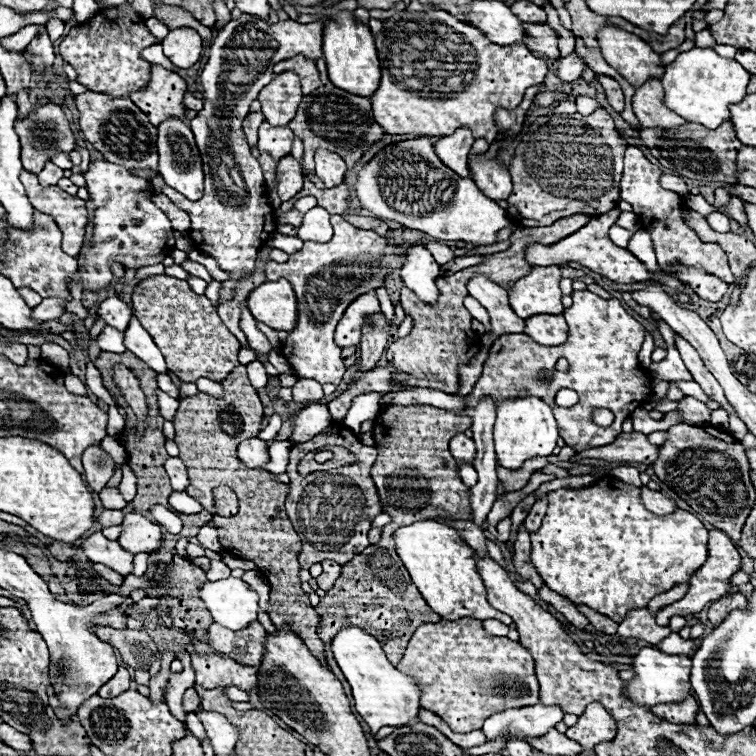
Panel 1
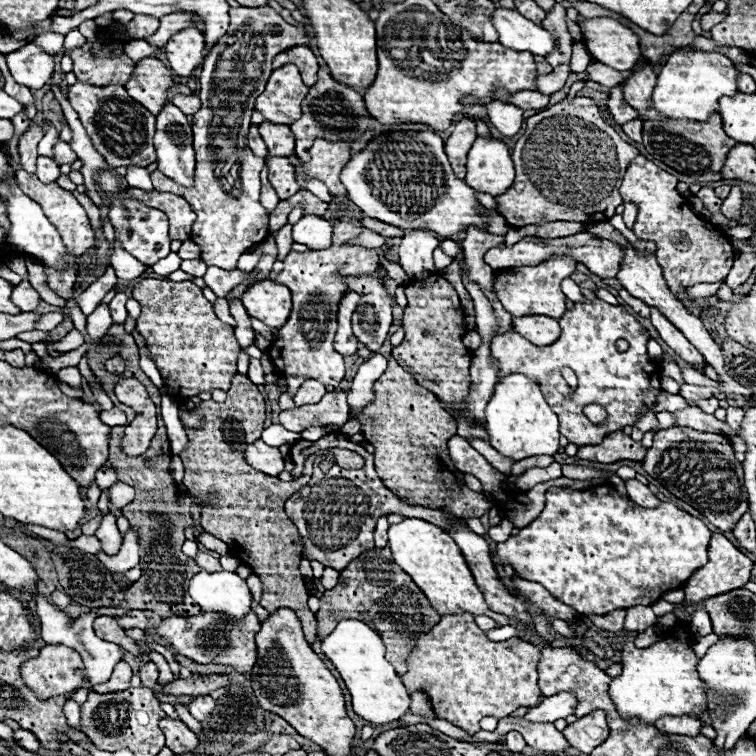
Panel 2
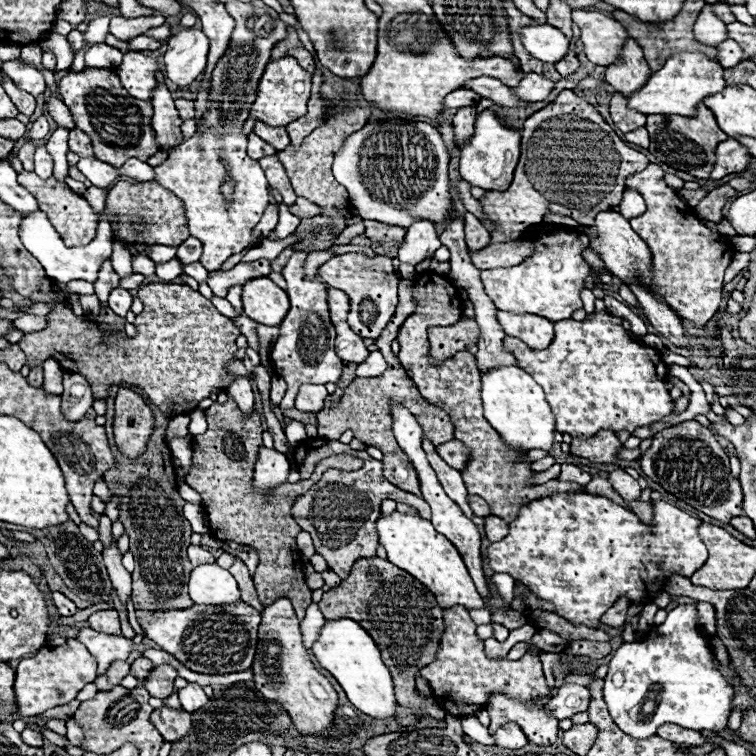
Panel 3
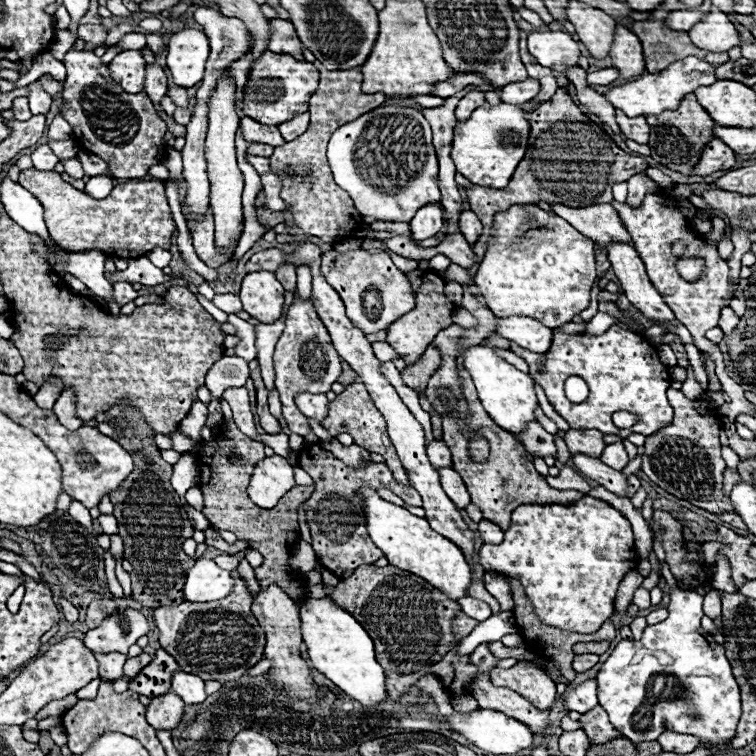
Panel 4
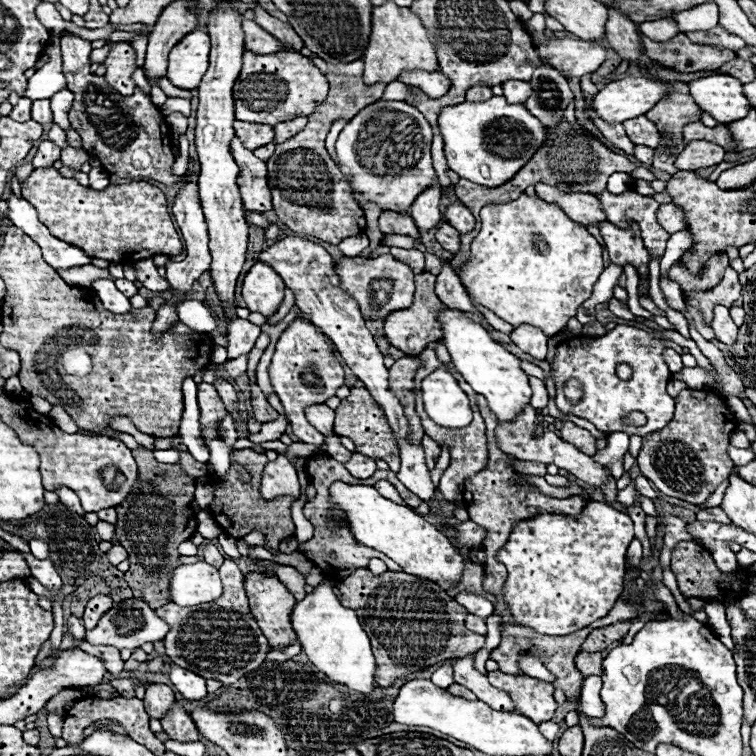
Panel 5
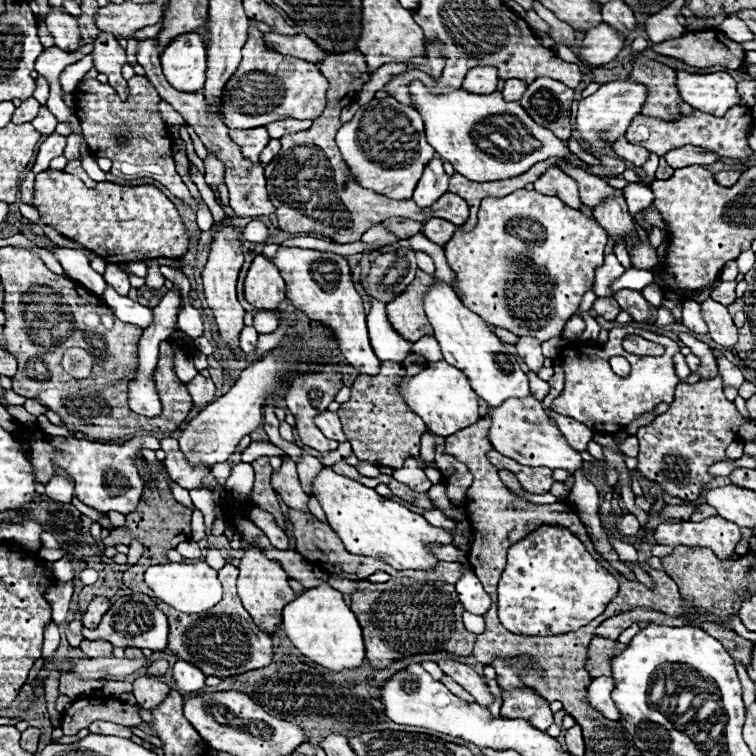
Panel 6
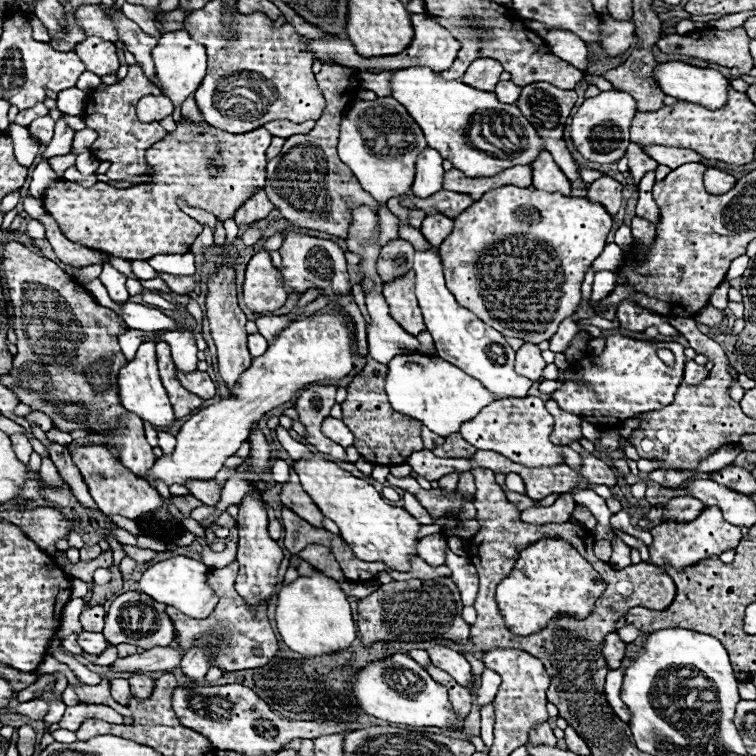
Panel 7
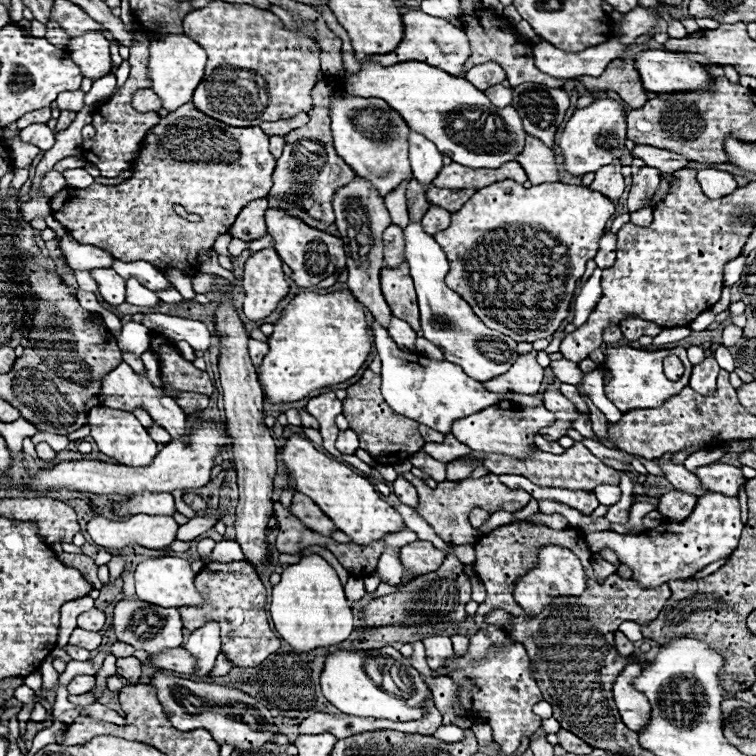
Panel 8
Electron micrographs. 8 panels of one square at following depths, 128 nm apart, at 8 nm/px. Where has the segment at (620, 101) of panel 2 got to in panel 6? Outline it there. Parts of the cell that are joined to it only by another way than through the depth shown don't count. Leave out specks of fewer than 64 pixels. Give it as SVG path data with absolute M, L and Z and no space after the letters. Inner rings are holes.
M736 106L734 110L728 110L726 116L722 116L722 118L714 118L710 114L702 114L702 112L694 110L692 116L682 116L674 122L638 114L630 122L630 128L626 130L626 140L632 144L638 144L638 146L644 146L648 152L654 152L658 156L664 156L666 152L670 152L674 148L682 148L682 146L690 144L690 146L702 146L706 150L714 150L718 156L742 160L742 158L752 156L752 148L748 146L748 140L746 140L746 134L748 134L752 122L754 122L752 110L746 106Z

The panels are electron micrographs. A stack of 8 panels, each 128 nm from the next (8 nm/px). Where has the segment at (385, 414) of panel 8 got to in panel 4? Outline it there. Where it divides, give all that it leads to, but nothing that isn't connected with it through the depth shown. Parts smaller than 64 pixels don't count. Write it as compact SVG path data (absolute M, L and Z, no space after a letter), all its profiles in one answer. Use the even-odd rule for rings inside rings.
M430 344L424 356L416 364L406 366L406 370L402 372L402 380L414 390L424 390L430 376L440 368L440 364L442 364L440 350L434 344ZM352 382L352 384L348 384L346 390L336 396L336 400L328 402L328 416L322 420L322 426L328 430L330 436L338 436L338 434L342 434L342 432L348 432L348 434L354 438L354 442L356 442L358 446L382 454L382 456L386 458L388 468L390 468L392 474L394 474L394 480L396 480L398 484L410 486L410 480L408 480L408 476L406 476L406 470L404 470L402 462L398 460L398 454L396 454L396 450L394 450L394 446L392 446L390 438L388 438L386 422L384 422L382 414L376 410L376 406L374 406L374 402L372 402L372 398L370 398L370 394L366 392L366 388L364 388L362 382Z

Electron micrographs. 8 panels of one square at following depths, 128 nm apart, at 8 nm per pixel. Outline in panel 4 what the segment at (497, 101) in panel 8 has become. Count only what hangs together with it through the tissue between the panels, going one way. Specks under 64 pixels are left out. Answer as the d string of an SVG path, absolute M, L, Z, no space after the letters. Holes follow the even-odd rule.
M526 78L522 82L510 82L502 88L502 102L520 106L520 104L534 100L534 96L538 96L538 92L540 92L540 82L534 78Z

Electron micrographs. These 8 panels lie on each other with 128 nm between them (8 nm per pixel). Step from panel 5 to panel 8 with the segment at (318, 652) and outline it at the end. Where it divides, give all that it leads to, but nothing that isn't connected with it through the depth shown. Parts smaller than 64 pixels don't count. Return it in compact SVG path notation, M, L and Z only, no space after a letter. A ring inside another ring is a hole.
M302 556L298 564L282 572L280 584L272 590L270 612L276 630L296 652L310 652L348 640L354 622L338 574L320 556Z

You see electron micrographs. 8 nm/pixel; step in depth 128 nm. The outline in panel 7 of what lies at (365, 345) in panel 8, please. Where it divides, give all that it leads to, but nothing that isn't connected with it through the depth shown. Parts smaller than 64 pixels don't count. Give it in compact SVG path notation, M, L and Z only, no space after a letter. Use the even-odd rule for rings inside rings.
M316 312L304 320L290 322L268 350L254 358L240 374L234 392L218 404L196 412L176 434L176 450L154 462L144 480L162 480L170 484L184 484L186 480L208 480L224 466L224 460L234 456L242 442L248 440L252 426L272 408L294 398L304 386L320 380L344 378L354 368L354 334L352 324L344 312Z

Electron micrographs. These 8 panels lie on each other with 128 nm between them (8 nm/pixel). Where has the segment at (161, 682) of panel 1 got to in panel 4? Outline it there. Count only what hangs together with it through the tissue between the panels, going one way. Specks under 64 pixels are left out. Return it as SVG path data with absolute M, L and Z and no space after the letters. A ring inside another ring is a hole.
M140 654L140 656L128 658L128 660L126 660L126 666L124 666L124 676L136 678L136 676L140 674L140 670L146 668L150 662L152 662L152 656L150 656L150 654Z

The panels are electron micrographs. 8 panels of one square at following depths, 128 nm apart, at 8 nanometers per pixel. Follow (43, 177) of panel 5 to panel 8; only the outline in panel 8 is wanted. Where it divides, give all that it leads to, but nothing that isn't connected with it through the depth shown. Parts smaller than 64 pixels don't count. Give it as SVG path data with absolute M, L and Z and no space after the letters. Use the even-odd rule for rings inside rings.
M192 102L180 106L176 112L170 112L160 120L158 126L146 134L140 150L138 162L134 162L134 176L118 186L92 184L84 190L64 188L50 198L52 216L72 234L78 244L98 246L108 250L116 260L136 262L146 260L154 262L158 270L166 266L180 268L186 274L194 272L198 266L198 254L212 248L218 234L228 232L234 224L234 218L240 214L242 206L250 204L256 198L264 198L272 186L272 170L276 158L270 154L268 136L258 128L234 128L224 122L214 122L194 108ZM182 204L188 212L200 214L202 222L188 222L174 212L174 206Z

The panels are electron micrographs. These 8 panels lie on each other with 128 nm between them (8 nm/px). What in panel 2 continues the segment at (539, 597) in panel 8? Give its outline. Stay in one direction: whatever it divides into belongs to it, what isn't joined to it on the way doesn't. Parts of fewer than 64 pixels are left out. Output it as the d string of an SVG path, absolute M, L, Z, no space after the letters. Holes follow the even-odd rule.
M602 484L602 486L596 486L596 488L588 488L588 490L572 490L572 488L550 488L546 492L546 508L542 510L542 514L530 522L526 528L520 528L520 532L512 538L508 538L506 542L500 542L498 544L498 556L502 560L502 564L510 564L516 572L522 574L524 580L530 580L530 582L538 582L542 584L554 598L558 598L560 602L568 604L568 606L574 606L574 610L582 616L588 616L588 614L610 614L614 610L620 610L620 608L632 608L632 606L638 606L638 604L644 604L644 606L652 606L654 602L660 600L660 596L668 590L674 590L674 588L682 588L686 584L686 580L694 574L694 570L698 570L700 566L704 566L708 562L708 554L706 554L706 548L708 548L708 540L710 540L710 530L706 528L706 524L694 516L690 516L688 512L680 510L678 506L670 504L670 502L662 502L658 508L642 508L638 506L636 502L632 502L630 498L624 498L618 494L618 490L614 490L610 484Z

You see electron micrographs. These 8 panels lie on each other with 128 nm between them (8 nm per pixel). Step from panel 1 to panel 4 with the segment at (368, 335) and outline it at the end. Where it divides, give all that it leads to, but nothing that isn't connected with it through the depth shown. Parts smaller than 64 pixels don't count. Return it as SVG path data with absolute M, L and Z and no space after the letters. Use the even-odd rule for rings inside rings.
M366 250L348 252L326 252L322 256L322 274L338 290L346 304L346 316L364 334L386 330L394 320L414 308L414 292L404 272L400 272L386 252L368 254Z

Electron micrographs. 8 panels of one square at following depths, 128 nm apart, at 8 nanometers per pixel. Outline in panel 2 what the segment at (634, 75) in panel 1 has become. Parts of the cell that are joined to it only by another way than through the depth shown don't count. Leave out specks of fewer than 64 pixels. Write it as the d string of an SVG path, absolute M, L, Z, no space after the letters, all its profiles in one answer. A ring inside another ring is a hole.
M612 18L586 20L582 34L590 56L618 72L632 70L642 60L638 36Z

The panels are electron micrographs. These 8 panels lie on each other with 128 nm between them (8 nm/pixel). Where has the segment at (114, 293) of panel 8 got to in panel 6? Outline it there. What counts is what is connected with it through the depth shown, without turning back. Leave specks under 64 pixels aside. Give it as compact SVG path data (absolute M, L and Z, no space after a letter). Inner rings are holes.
M108 264L108 266L106 266L104 280L106 280L110 286L114 286L114 290L116 290L118 294L126 294L126 296L128 296L128 290L132 288L132 286L130 286L130 280L128 280L128 274L126 274L126 272L120 272L116 264Z

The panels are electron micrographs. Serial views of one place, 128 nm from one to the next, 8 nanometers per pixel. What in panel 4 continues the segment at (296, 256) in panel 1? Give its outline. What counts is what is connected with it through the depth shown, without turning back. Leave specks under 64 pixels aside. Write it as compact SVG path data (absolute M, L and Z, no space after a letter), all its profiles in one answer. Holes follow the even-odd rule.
M294 292L294 302L286 312L284 332L274 350L274 370L276 370L276 388L280 392L282 416L286 420L286 426L290 428L290 432L298 436L306 436L310 432L310 426L306 422L306 416L298 412L294 404L294 396L300 392L312 392L312 394L328 392L330 386L338 380L342 368L340 368L340 356L332 346L326 326L316 314L312 298L302 300L298 292Z

